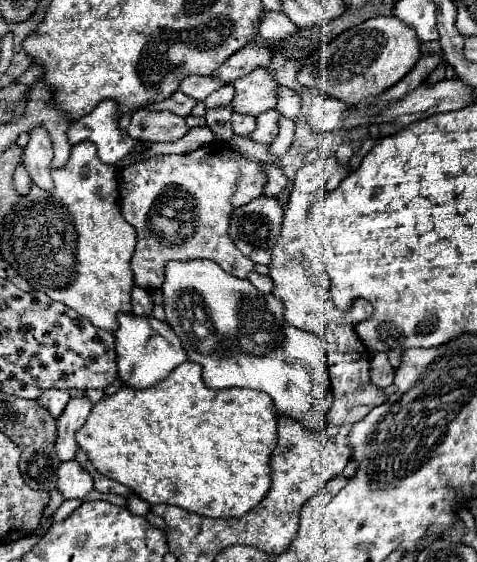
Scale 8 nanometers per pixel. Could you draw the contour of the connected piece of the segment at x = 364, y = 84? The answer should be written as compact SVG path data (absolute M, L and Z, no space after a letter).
M374 17L324 45L304 59L296 81L314 91L330 95L346 105L358 105L382 95L402 79L420 59L420 41L416 33L396 17Z

